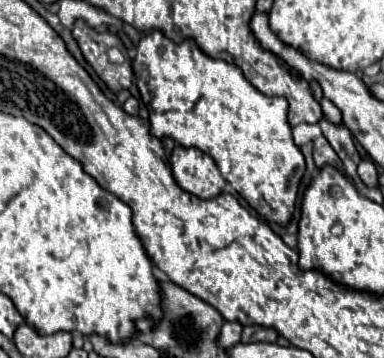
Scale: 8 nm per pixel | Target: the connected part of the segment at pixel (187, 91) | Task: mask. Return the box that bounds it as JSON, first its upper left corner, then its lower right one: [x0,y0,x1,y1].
[137,33,305,225]

